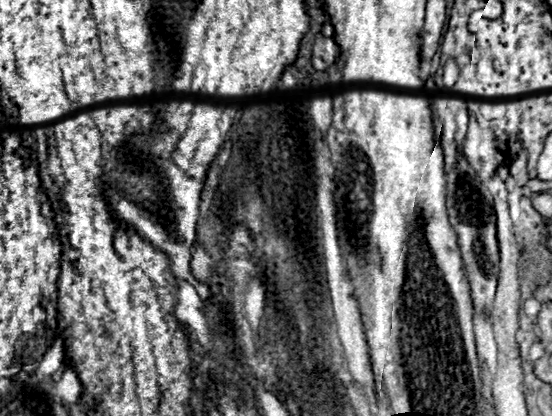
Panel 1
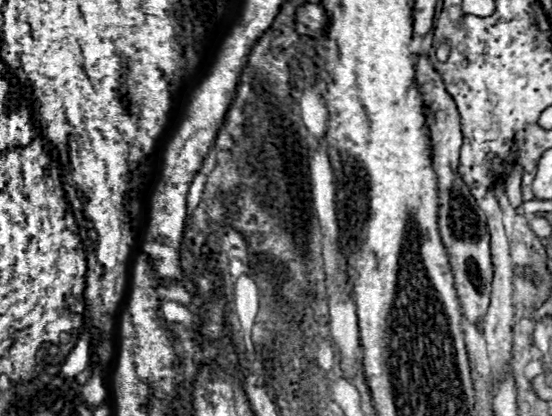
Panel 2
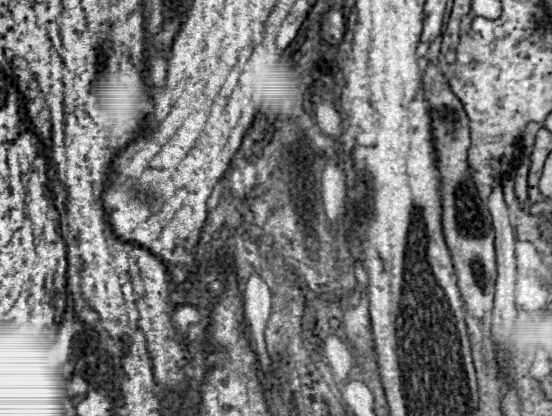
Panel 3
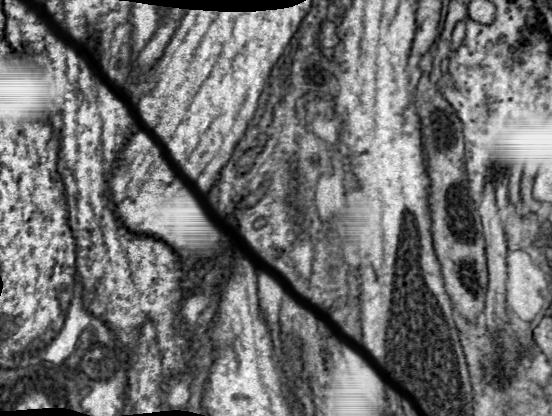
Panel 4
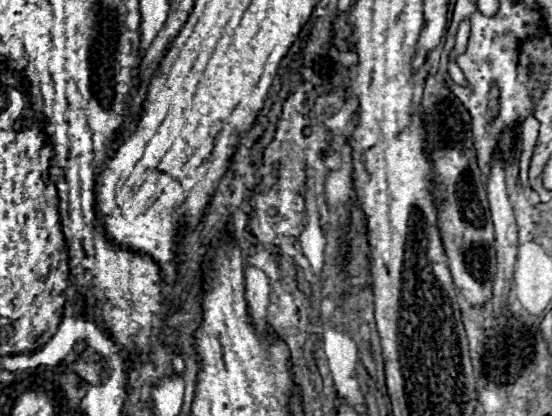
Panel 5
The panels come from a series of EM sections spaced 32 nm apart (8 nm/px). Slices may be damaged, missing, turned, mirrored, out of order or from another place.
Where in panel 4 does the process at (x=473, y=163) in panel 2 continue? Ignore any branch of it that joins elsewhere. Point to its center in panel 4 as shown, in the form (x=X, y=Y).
(x=504, y=75)

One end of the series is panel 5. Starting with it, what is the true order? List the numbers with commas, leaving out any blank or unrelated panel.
5, 4, 3, 2, 1

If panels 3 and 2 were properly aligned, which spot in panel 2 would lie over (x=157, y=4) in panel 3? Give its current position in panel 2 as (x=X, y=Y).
(x=188, y=13)

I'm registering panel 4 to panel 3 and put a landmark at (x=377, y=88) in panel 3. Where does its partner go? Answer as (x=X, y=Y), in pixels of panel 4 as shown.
(x=369, y=96)

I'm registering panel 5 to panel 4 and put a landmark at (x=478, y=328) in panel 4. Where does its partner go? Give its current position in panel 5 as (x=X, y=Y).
(x=485, y=321)

